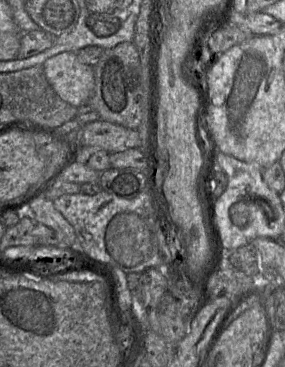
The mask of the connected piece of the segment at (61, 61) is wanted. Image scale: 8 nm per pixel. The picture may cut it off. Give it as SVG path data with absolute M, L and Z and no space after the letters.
M62 52L43 63L45 76L56 94L79 108L88 103L95 88L94 67L83 63L76 52Z

